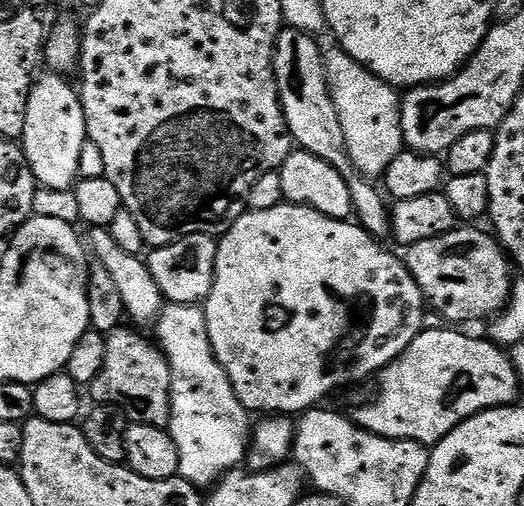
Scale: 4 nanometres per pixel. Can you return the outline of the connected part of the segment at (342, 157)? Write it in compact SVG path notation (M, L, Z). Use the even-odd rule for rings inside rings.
M286 26L279 32L275 41L273 72L289 134L300 150L319 157L324 163L334 167L343 177L343 181L347 181L356 222L374 237L388 236L390 208L387 206L386 196L380 190L377 192L369 184L372 182L355 170L351 157L345 152L343 127L339 125L335 105L329 96L329 83L325 79L323 47L313 39L316 38L308 31L297 31Z

